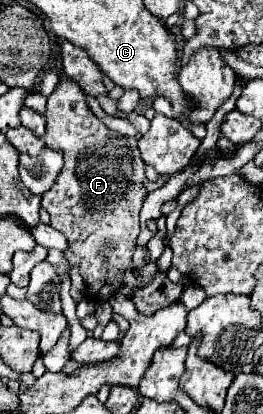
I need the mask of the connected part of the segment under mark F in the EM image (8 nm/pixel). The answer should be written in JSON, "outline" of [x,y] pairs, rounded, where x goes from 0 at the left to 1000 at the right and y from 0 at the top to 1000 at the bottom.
{"outline":[[[236,188],[221,213],[183,232],[167,280],[175,280],[167,343],[183,357],[243,367],[243,406],[221,420],[205,449],[183,464],[167,464],[160,498],[183,507],[198,551],[236,560],[259,580],[259,604],[243,604],[243,623],[259,628],[259,647],[304,652],[304,667],[319,671],[327,686],[319,720],[357,734],[373,734],[373,725],[403,729],[471,691],[471,662],[502,643],[517,575],[532,565],[525,517],[563,469],[540,444],[555,420],[548,386],[532,382],[525,362],[525,338],[403,309],[403,300],[342,271],[304,208],[251,188]]]}

